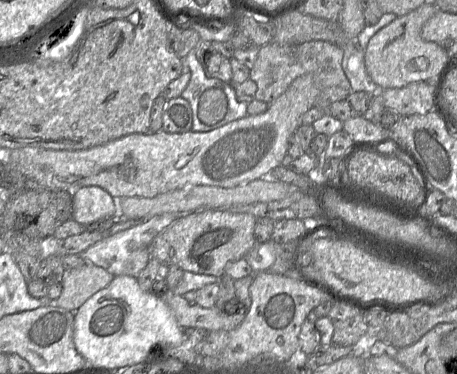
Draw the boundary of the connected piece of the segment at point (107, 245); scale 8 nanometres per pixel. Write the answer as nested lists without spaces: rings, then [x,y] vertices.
[[[163,213],[138,223],[111,237],[103,238],[84,252],[80,253],[86,263],[92,263],[105,269],[113,276],[127,275],[137,278],[150,260],[149,246],[153,239],[165,228],[171,225],[178,216],[184,214]]]

